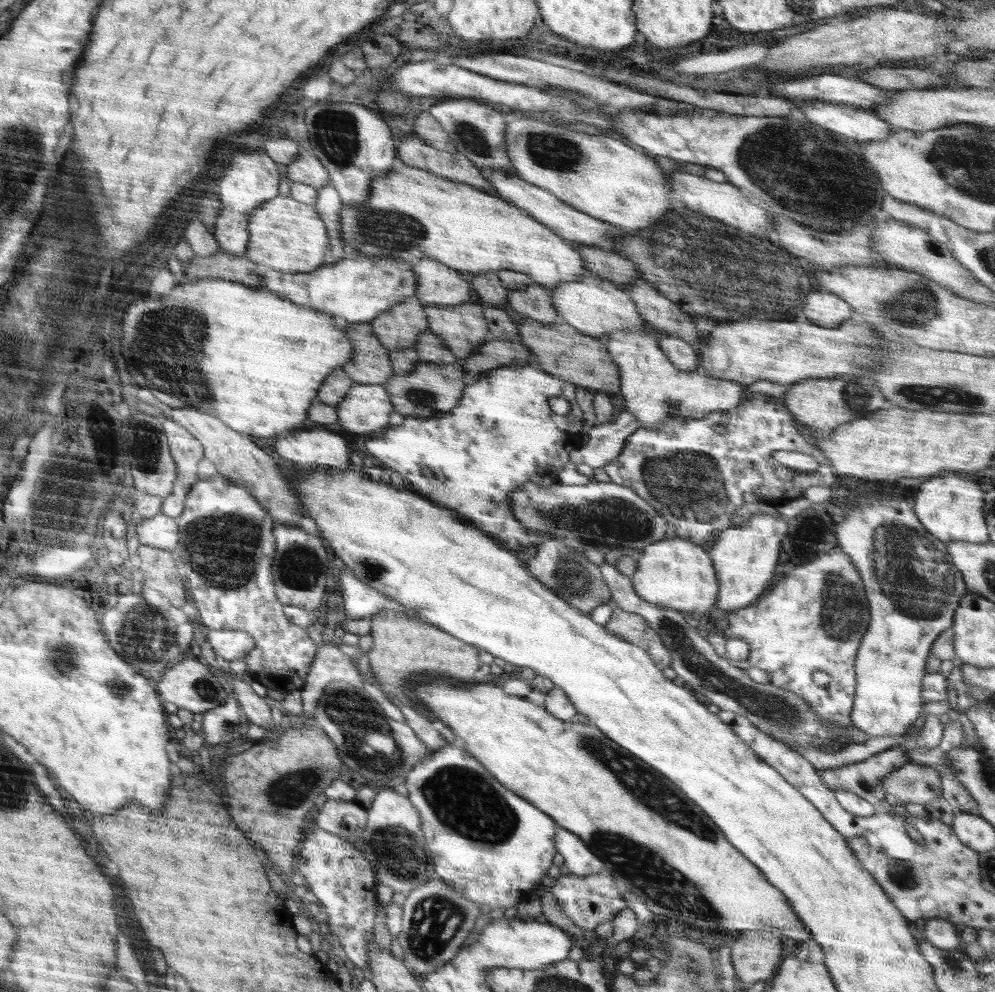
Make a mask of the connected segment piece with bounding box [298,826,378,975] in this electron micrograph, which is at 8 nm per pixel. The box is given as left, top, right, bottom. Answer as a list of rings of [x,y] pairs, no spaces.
[[[312,828],[312,833],[304,835],[298,872],[305,878],[305,884],[322,902],[338,937],[341,949],[355,967],[360,967],[368,975],[368,942],[374,933],[376,918],[376,878],[375,870],[362,851],[353,842],[345,841],[336,834],[322,828]]]

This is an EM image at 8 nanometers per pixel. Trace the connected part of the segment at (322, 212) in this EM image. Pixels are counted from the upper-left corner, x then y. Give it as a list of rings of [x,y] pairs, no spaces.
[[[332,185],[322,186],[318,188],[318,198],[316,200],[316,211],[326,225],[327,236],[332,245],[332,254],[334,254],[334,262],[344,259],[344,241],[340,237],[340,212],[342,212],[343,202]]]

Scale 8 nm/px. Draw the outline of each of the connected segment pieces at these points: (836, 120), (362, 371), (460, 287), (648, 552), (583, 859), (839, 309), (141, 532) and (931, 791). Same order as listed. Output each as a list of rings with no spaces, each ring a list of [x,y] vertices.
[[[823,101],[804,102],[800,104],[799,111],[808,121],[859,143],[884,140],[895,130],[875,112],[853,105],[831,104]]]
[[[347,323],[346,336],[354,345],[354,356],[342,370],[360,384],[380,384],[395,374],[389,351],[376,338],[369,323]]]
[[[422,259],[412,264],[416,275],[416,298],[425,306],[456,306],[478,302],[471,284],[462,279],[462,272],[434,259]]]
[[[668,536],[656,544],[650,544],[637,555],[637,567],[632,574],[633,590],[646,602],[670,607],[681,613],[698,613],[708,616],[716,604],[718,582],[716,572],[704,546],[696,546],[681,538]]]
[[[558,828],[556,830],[556,850],[564,858],[564,871],[578,875],[588,876],[595,875],[603,869],[603,862],[588,846],[569,830]]]
[[[814,289],[808,294],[808,302],[804,304],[804,316],[808,316],[811,324],[820,327],[836,328],[852,316],[853,308],[846,301],[832,292]]]
[[[161,513],[140,520],[136,532],[140,545],[163,549],[170,553],[176,550],[180,539],[177,520]]]
[[[908,762],[884,775],[879,782],[886,796],[892,794],[904,806],[910,803],[926,806],[943,797],[938,770],[920,763]]]

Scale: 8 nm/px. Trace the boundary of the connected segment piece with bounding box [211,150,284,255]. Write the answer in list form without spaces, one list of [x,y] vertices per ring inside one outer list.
[[[264,150],[254,151],[253,154],[238,154],[234,162],[229,164],[222,182],[218,186],[222,210],[216,218],[212,236],[218,241],[220,250],[233,255],[244,255],[248,248],[248,218],[256,208],[267,200],[278,196],[278,185],[284,180],[282,167],[274,162]]]

